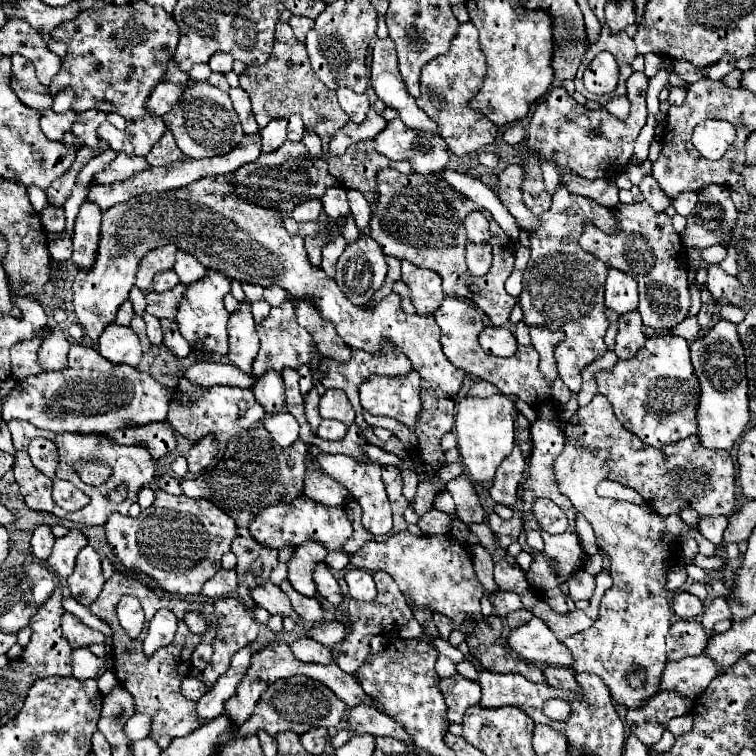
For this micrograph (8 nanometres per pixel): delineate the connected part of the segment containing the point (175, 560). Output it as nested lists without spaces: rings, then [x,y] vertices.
[[[163,490],[155,492],[155,502],[141,510],[139,518],[121,516],[115,512],[105,524],[105,536],[113,550],[113,560],[133,572],[141,572],[153,578],[159,588],[171,596],[199,594],[203,584],[221,568],[221,556],[231,550],[235,534],[235,522],[231,522],[231,518],[227,518],[227,514],[223,514],[223,510],[219,510],[215,504],[207,500],[191,500],[187,496],[173,496]]]

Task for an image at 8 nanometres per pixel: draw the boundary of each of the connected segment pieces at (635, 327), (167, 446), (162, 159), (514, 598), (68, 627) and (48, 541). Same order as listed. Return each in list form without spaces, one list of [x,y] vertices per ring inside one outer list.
[[[637,310],[623,314],[619,318],[619,334],[615,338],[615,354],[621,360],[633,358],[637,354],[637,350],[643,346],[645,342],[645,334],[643,334],[643,322],[641,322],[641,314]]]
[[[153,422],[145,426],[131,426],[127,430],[117,430],[113,438],[119,444],[147,442],[147,446],[151,446],[151,454],[155,454],[157,458],[175,448],[175,434],[171,426],[167,426],[167,422]]]
[[[165,130],[163,138],[151,148],[151,152],[145,158],[147,158],[147,162],[151,166],[163,166],[163,164],[171,164],[171,162],[183,160],[185,154],[179,150],[179,146],[177,146],[175,136],[171,134],[171,130]]]
[[[493,592],[491,602],[495,608],[495,614],[505,618],[509,612],[515,612],[521,608],[521,598],[515,592]]]
[[[65,612],[61,618],[63,634],[67,636],[71,648],[85,648],[89,644],[103,644],[105,636],[89,626],[85,626],[81,620],[77,620],[73,614]]]
[[[39,526],[35,532],[33,532],[33,540],[31,540],[31,548],[33,548],[33,554],[39,558],[39,560],[47,560],[53,552],[53,544],[55,544],[55,536],[51,532],[49,526]]]

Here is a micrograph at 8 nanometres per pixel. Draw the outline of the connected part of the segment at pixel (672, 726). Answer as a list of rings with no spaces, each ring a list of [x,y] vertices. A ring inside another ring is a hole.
[[[685,714],[685,716],[679,716],[679,718],[673,718],[673,720],[669,722],[667,728],[669,728],[675,736],[685,734],[685,732],[689,732],[689,730],[693,728],[693,718],[691,718],[691,714]]]

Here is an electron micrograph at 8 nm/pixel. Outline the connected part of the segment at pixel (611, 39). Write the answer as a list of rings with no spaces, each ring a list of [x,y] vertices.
[[[603,26],[599,40],[595,42],[595,46],[591,46],[591,48],[589,48],[589,52],[585,54],[583,64],[579,66],[575,76],[576,91],[581,92],[587,100],[596,100],[596,95],[585,90],[582,80],[583,73],[593,59],[593,56],[595,56],[597,52],[601,52],[601,50],[611,52],[611,54],[617,58],[617,62],[619,62],[619,70],[621,70],[619,90],[621,90],[621,92],[617,92],[617,94],[625,96],[625,92],[627,92],[627,88],[625,88],[625,80],[627,80],[627,78],[629,78],[629,74],[633,72],[633,68],[631,68],[631,60],[637,56],[633,40],[631,40],[627,34],[621,34],[621,32],[619,32],[619,34],[611,34],[611,32],[607,30],[607,26]]]

